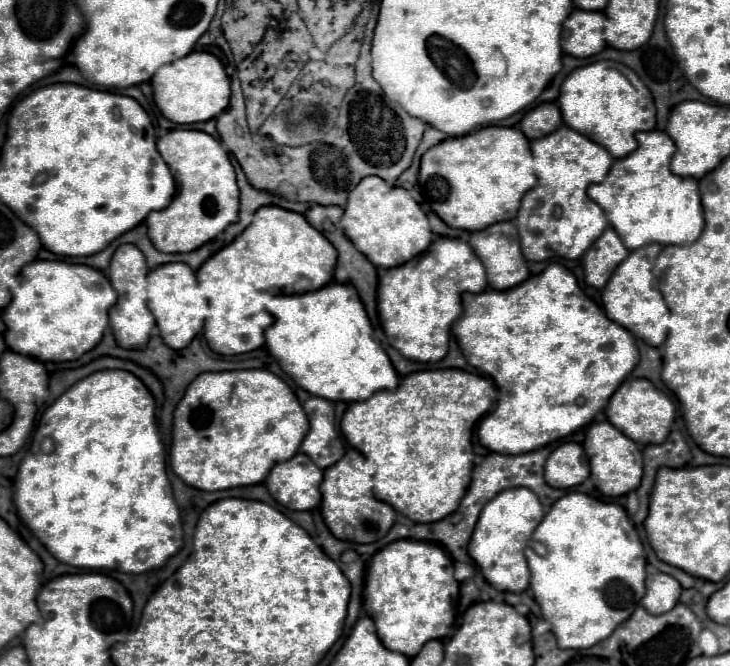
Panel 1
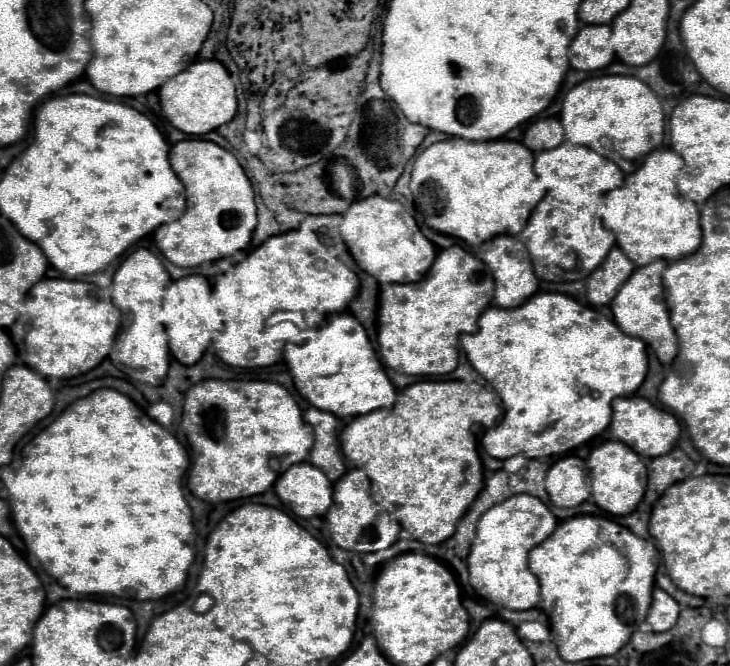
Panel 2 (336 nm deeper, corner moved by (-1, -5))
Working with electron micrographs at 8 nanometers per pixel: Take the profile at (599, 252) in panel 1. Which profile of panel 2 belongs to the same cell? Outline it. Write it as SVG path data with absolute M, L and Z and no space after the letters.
M612 246L606 260L586 280L588 300L594 306L608 304L632 270L634 270L634 262L618 246Z

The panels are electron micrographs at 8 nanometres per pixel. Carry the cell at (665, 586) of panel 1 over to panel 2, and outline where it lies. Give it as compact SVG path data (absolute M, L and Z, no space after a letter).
M654 588L654 594L652 594L654 602L648 610L648 624L652 626L654 632L664 632L664 630L670 630L680 614L680 604L668 594L664 592L662 588Z

